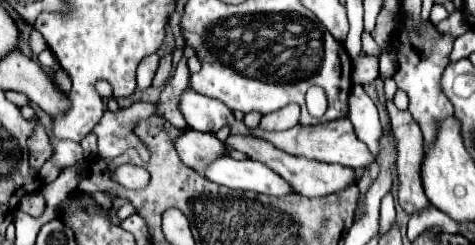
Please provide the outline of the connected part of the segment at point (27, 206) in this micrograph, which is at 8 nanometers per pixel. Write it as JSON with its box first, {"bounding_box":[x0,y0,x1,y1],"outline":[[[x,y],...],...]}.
{"bounding_box":[18,192,46,217],"outline":[[[40,192],[26,194],[20,201],[18,210],[25,212],[33,217],[41,216],[46,208],[43,195]]]}

